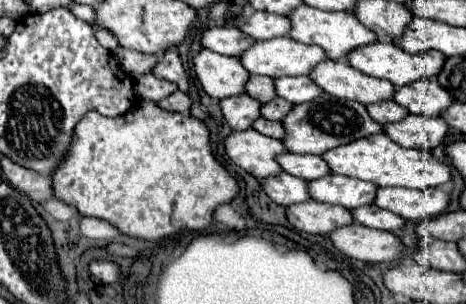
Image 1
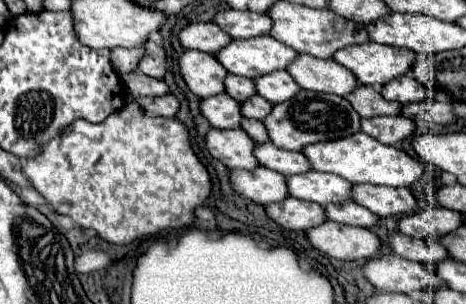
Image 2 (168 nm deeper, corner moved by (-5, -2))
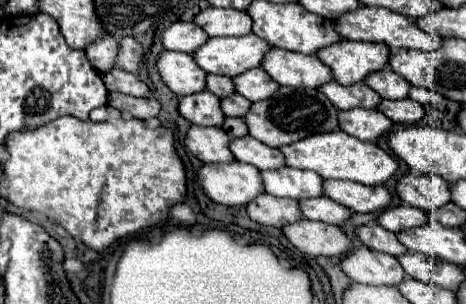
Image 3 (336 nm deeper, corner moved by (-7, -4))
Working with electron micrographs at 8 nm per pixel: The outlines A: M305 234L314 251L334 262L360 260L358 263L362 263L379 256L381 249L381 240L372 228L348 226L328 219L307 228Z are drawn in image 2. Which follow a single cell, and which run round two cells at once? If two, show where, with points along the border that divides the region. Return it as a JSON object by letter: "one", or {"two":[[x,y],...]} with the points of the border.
{"A":"one"}

